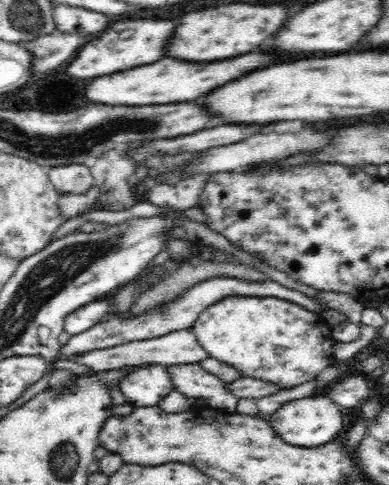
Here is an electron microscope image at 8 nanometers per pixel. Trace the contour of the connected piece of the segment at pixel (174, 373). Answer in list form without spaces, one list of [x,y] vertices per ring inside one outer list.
[[[199,364],[167,367],[175,389],[186,396],[207,398],[209,414],[233,415],[239,398],[227,387],[220,376],[212,374]]]

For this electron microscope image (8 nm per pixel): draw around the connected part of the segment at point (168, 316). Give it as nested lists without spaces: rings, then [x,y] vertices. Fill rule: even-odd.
[[[212,278],[194,286],[191,286],[181,294],[175,301],[168,303],[163,311],[156,311],[156,309],[150,309],[145,314],[136,318],[128,319],[126,314],[118,315],[115,313],[108,313],[98,324],[95,324],[92,328],[85,330],[77,335],[72,335],[67,344],[61,346],[58,359],[75,361],[81,354],[85,352],[105,349],[116,345],[121,345],[130,341],[144,340],[149,338],[156,338],[168,334],[169,332],[188,328],[193,326],[195,320],[200,316],[200,312],[204,310],[210,304],[218,302],[223,298],[230,296],[268,296],[282,298],[290,302],[294,302],[307,308],[308,310],[321,313],[324,309],[324,304],[319,302],[314,297],[310,297],[300,291],[290,289],[277,281],[250,281],[242,280],[238,278]]]

